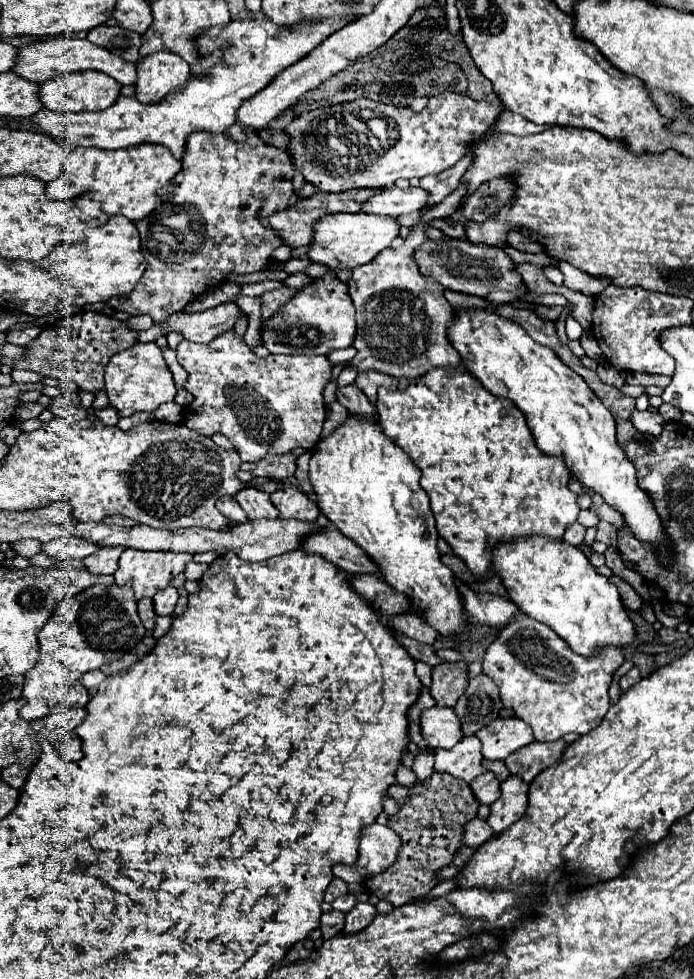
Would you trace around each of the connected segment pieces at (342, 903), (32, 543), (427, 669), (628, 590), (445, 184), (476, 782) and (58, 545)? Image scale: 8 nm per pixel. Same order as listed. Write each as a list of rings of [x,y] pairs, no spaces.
[[[346,894],[346,896],[342,896],[342,898],[338,898],[338,900],[334,900],[332,902],[332,908],[334,910],[340,910],[340,912],[348,912],[352,906],[356,906],[356,898],[352,896],[352,894]]]
[[[22,540],[22,542],[14,542],[12,544],[12,550],[18,554],[18,556],[24,556],[24,558],[30,558],[34,554],[40,552],[40,544],[36,540]]]
[[[416,661],[415,665],[415,673],[421,681],[422,685],[424,685],[428,690],[430,690],[431,685],[431,667],[424,662]]]
[[[610,576],[608,578],[612,584],[616,584],[616,588],[618,588],[618,594],[620,594],[620,600],[622,600],[622,604],[624,604],[624,608],[628,608],[628,610],[634,610],[634,612],[642,612],[642,600],[640,600],[640,596],[632,590],[632,586],[630,584],[626,584],[622,578],[618,578],[618,576]]]
[[[466,154],[462,160],[458,160],[452,168],[440,172],[440,174],[434,174],[434,176],[424,176],[420,180],[420,186],[426,190],[429,194],[427,201],[427,207],[431,207],[438,204],[448,196],[452,194],[458,184],[460,184],[460,178],[464,174],[464,170],[468,168],[468,164],[472,162],[472,156]]]
[[[486,772],[478,778],[474,778],[470,782],[470,786],[472,786],[472,792],[476,794],[476,798],[480,800],[480,804],[492,804],[500,796],[500,782],[496,780],[496,776],[492,772]]]
[[[76,536],[58,538],[54,542],[42,544],[42,554],[46,554],[48,558],[54,558],[54,560],[74,560],[74,558],[82,560],[94,552],[98,552],[98,546],[94,546],[82,538],[76,538]]]

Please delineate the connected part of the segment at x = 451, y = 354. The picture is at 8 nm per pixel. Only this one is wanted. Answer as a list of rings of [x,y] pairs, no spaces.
[[[424,222],[416,224],[410,230],[414,234],[410,234],[400,248],[386,248],[370,264],[364,264],[364,266],[358,266],[352,270],[352,276],[348,280],[348,292],[350,292],[350,298],[356,308],[358,326],[356,326],[356,336],[354,336],[354,344],[352,344],[356,348],[356,356],[352,358],[350,366],[354,366],[358,370],[372,368],[372,370],[396,376],[396,378],[406,376],[408,380],[422,376],[424,372],[428,372],[434,366],[454,366],[454,368],[460,366],[460,356],[446,336],[446,328],[448,328],[450,320],[454,318],[454,308],[442,296],[444,288],[438,282],[434,282],[432,278],[422,276],[412,258],[414,248],[426,240],[424,230],[426,230]]]

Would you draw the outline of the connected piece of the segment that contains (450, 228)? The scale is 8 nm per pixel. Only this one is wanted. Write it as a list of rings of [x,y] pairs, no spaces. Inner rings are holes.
[[[438,218],[438,220],[430,220],[430,226],[434,226],[434,228],[438,228],[442,234],[446,234],[446,236],[450,236],[450,238],[458,238],[460,240],[460,236],[464,234],[464,226],[460,224],[446,224],[446,220],[442,220],[442,218]]]

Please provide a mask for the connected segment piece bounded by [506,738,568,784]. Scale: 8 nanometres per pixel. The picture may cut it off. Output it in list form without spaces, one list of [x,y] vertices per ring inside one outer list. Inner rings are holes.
[[[562,738],[554,742],[532,742],[526,748],[514,752],[514,756],[508,756],[506,766],[512,774],[522,776],[522,780],[530,784],[542,770],[546,770],[562,758],[566,746],[568,744]]]

